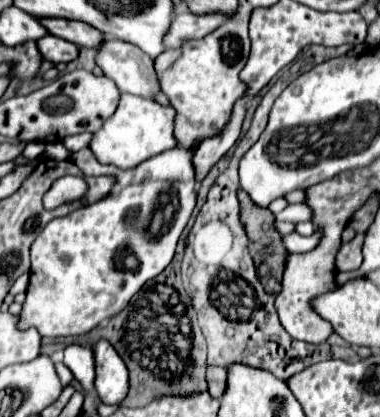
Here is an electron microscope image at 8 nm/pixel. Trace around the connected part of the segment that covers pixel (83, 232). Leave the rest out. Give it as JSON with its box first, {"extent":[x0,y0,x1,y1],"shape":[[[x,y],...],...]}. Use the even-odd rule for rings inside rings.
{"extent":[17,146,195,338],"shape":[[[175,146],[123,172],[111,164],[99,164],[89,148],[75,152],[71,160],[83,174],[107,174],[115,178],[115,184],[107,198],[51,220],[35,238],[29,288],[17,326],[37,328],[47,338],[87,334],[101,320],[119,314],[145,282],[163,272],[195,208],[193,154],[195,148]],[[119,250],[139,260],[137,270],[117,266]]]}

